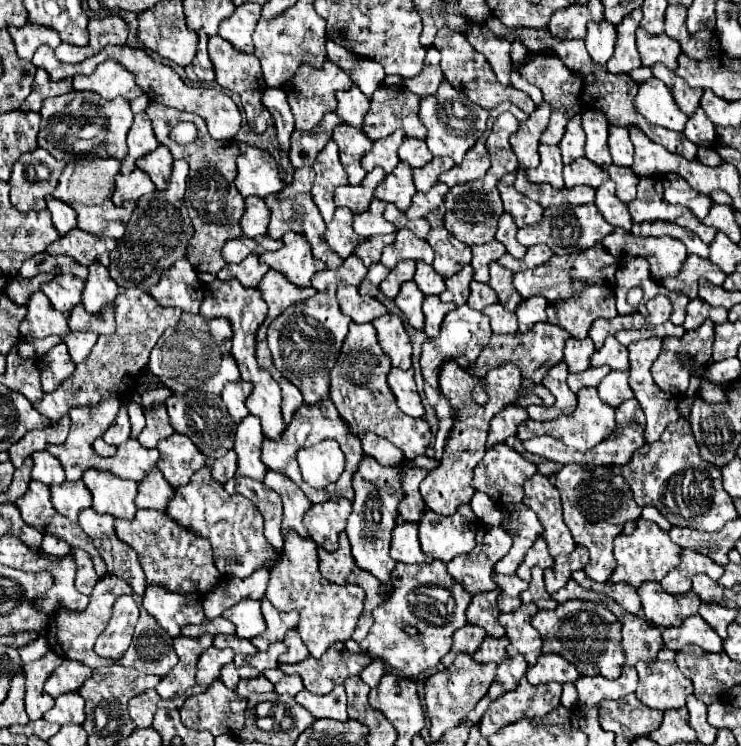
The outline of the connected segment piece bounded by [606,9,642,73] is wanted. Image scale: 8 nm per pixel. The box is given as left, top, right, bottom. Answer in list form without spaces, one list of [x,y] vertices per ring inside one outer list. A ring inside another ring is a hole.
[[[634,9],[630,15],[624,17],[622,23],[616,25],[616,31],[618,31],[616,49],[606,65],[610,73],[628,73],[640,67],[640,55],[636,51],[636,39],[634,39],[640,19],[642,19],[642,11]]]

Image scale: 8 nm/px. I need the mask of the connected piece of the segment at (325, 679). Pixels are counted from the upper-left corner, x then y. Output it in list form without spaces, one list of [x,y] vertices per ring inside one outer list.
[[[330,647],[320,659],[308,657],[300,663],[294,663],[294,665],[280,663],[278,667],[288,675],[292,673],[300,675],[304,681],[304,687],[310,693],[330,693],[334,687],[342,685],[346,677],[359,675],[360,671],[367,666],[367,659],[362,665],[356,657],[359,655],[353,654],[350,657],[350,653],[344,647],[342,649]]]

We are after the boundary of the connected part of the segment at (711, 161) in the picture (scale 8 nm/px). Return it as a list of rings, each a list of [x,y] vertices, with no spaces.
[[[700,147],[698,153],[696,153],[696,159],[702,163],[702,165],[708,165],[708,167],[718,167],[722,165],[722,157],[714,151],[714,149],[706,149],[706,147]]]

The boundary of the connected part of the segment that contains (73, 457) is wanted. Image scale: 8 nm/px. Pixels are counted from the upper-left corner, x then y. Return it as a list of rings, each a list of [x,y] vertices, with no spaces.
[[[106,399],[106,401],[100,401],[98,407],[76,407],[70,411],[70,419],[72,419],[72,425],[70,425],[70,435],[64,443],[60,445],[48,445],[46,451],[50,451],[64,467],[66,471],[66,479],[68,481],[78,481],[82,477],[82,473],[90,467],[96,467],[96,469],[104,469],[104,463],[106,459],[100,457],[94,449],[92,449],[92,443],[96,437],[100,437],[116,419],[118,415],[118,409],[120,409],[120,403],[118,399]]]

